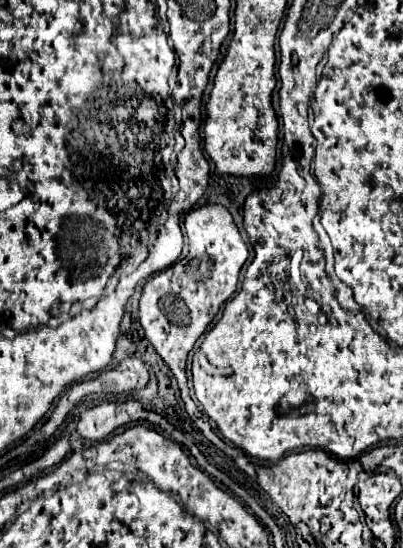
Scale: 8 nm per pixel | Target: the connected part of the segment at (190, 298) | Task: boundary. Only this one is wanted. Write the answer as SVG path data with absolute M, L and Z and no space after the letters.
M205 204L193 208L185 216L185 232L189 238L187 256L175 262L171 268L153 276L145 286L139 302L139 322L145 330L147 340L153 344L157 354L167 362L177 378L181 398L187 414L193 418L197 428L217 448L225 448L225 442L211 430L205 414L201 414L189 396L185 378L185 360L197 338L205 332L207 324L215 318L221 304L225 304L237 290L239 272L249 258L249 250L241 240L241 234L233 222L233 216L221 204Z

